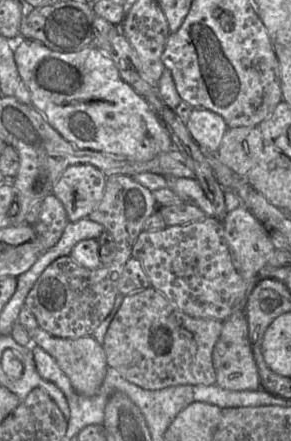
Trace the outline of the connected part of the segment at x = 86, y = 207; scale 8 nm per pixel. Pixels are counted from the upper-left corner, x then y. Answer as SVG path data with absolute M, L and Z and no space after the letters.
M90 164L71 165L63 171L53 188L62 202L69 222L87 218L103 197L106 175Z

